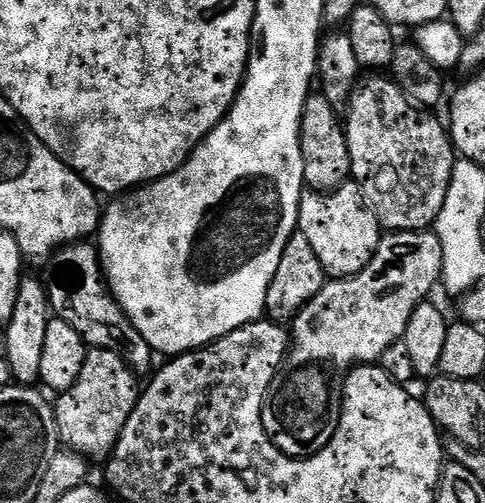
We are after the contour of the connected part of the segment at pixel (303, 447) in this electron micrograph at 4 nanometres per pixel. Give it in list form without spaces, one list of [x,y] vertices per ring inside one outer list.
[[[436,231],[389,232],[382,235],[375,258],[362,272],[346,280],[330,279],[315,298],[291,321],[291,347],[280,372],[265,393],[261,417],[265,433],[283,454],[314,456],[331,442],[341,417],[341,393],[347,373],[358,366],[373,366],[387,346],[398,343],[418,306],[426,303],[438,287],[443,266],[443,246]]]

